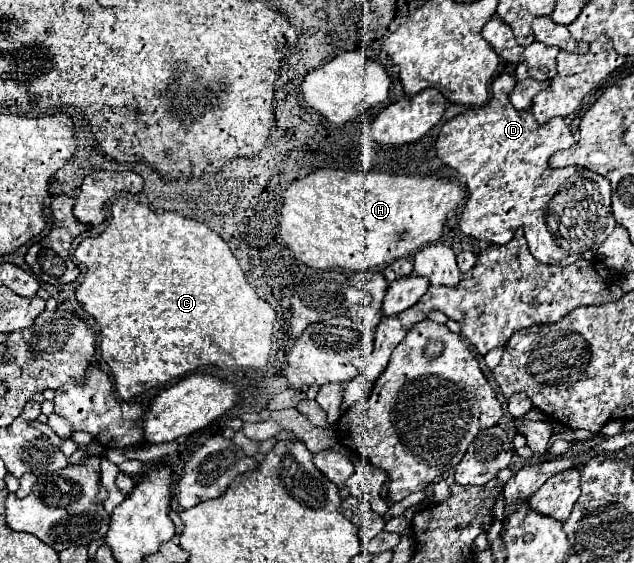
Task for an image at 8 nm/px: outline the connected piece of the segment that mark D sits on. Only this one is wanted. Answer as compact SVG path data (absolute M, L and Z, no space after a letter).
M501 74L491 83L492 97L487 104L469 108L467 112L455 116L447 124L443 124L437 138L437 156L443 164L457 170L467 178L469 198L465 202L459 228L463 234L473 236L477 240L487 240L493 244L505 244L513 238L517 228L525 230L525 240L529 244L531 254L545 264L573 264L579 258L593 260L597 248L617 226L611 212L611 186L605 178L595 178L595 184L589 188L567 188L563 192L563 208L547 208L551 198L559 192L559 186L553 184L553 172L549 172L549 156L559 150L574 147L577 142L565 124L563 118L551 118L547 124L537 124L529 110L515 110L509 102L509 94L515 88L515 78L511 74Z

